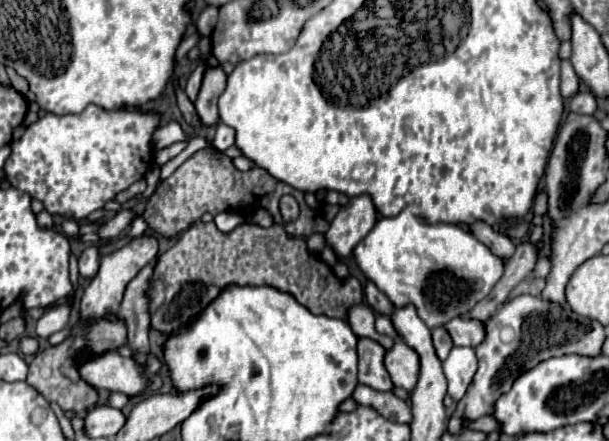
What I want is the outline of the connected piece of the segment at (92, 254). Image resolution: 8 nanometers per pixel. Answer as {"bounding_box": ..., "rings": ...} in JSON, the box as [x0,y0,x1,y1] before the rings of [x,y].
{"bounding_box":[79,247,99,279],"rings":[[[87,247],[79,257],[79,275],[83,279],[93,279],[99,269],[99,249]]]}

